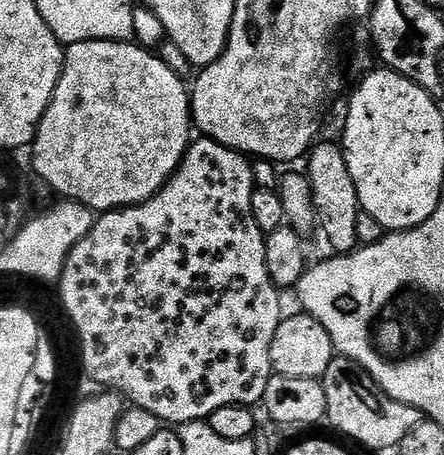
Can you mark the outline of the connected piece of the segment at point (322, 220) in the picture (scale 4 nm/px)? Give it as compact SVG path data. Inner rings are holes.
M338 141L323 142L311 147L305 159L305 173L313 188L313 204L318 229L323 229L327 242L335 254L349 254L359 246L357 240L357 216L361 212L357 188L353 176L349 176L349 164L345 164L343 147Z

